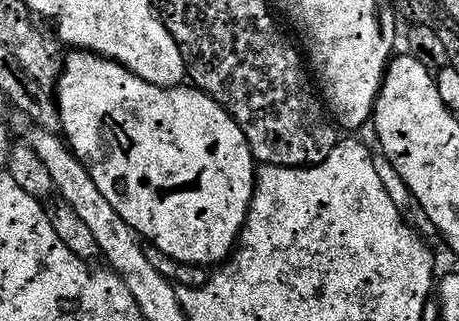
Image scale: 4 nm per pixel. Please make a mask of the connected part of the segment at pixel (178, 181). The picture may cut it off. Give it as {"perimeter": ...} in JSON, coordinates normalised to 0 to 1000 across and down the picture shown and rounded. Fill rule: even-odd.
{"perimeter":[[[159,159],[133,212],[120,312],[150,461],[301,741],[399,819],[473,832],[497,816],[542,670],[534,639],[534,464],[542,449],[508,361],[466,302],[427,271],[357,277],[303,246],[257,190]]]}

